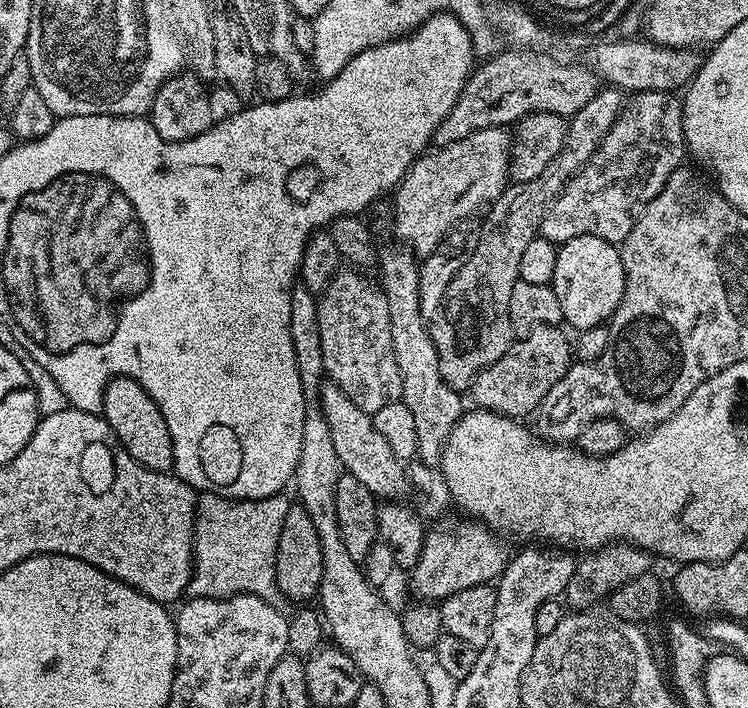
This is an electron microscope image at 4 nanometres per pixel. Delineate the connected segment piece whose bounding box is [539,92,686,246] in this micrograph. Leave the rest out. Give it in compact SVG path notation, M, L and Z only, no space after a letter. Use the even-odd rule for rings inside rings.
M637 92L627 101L626 107L598 150L586 162L586 166L562 190L562 194L551 210L545 214L540 224L539 235L545 236L557 246L570 242L570 238L593 236L619 245L634 230L634 222L658 198L666 178L675 168L685 163L686 145L684 143L684 106L679 95L671 92Z

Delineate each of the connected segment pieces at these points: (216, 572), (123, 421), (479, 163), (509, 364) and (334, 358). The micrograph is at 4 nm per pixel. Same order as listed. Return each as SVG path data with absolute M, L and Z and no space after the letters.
M212 492L203 493L196 501L196 525L192 535L192 577L188 583L187 595L192 598L218 598L250 594L272 602L277 599L276 555L278 538L286 522L290 507L287 495L277 494L261 500L228 500Z
M116 376L108 380L103 392L104 420L128 454L144 468L169 473L173 469L173 440L161 408L142 385L129 376Z
M487 128L478 130L466 138L453 144L437 147L437 152L428 150L419 160L412 162L403 180L395 189L396 213L392 216L392 224L396 227L396 236L401 245L407 246L417 257L428 256L445 243L448 227L451 224L460 224L467 216L472 216L480 207L491 205L509 183L508 162L510 159L510 136L504 128Z
M537 324L527 334L517 339L486 370L482 370L474 378L470 395L477 409L496 412L499 416L524 418L524 415L535 413L542 398L554 390L556 383L564 377L568 367L574 363L574 348L566 337L560 333L559 327L551 328L545 324Z
M341 270L318 296L318 330L322 333L322 362L327 379L337 384L362 410L374 413L390 402L400 399L402 374L398 370L398 358L394 358L394 342L390 338L390 310L386 306L383 291L367 280L367 275L356 270Z

